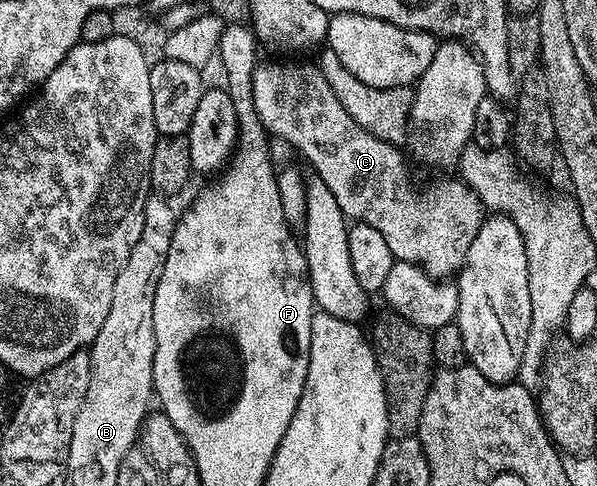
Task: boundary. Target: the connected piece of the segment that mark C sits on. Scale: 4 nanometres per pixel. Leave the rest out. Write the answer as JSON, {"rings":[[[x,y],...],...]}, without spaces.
{"rings":[[[259,63],[255,67],[254,74],[250,78],[250,100],[254,104],[256,114],[260,118],[260,122],[266,127],[267,133],[271,137],[279,136],[286,144],[291,144],[296,151],[302,152],[302,156],[311,164],[313,171],[324,182],[324,186],[328,186],[328,190],[332,190],[333,196],[336,197],[336,202],[340,205],[340,210],[351,221],[359,224],[367,224],[372,226],[372,230],[380,230],[380,235],[384,238],[384,242],[388,242],[388,250],[392,250],[395,261],[404,263],[417,264],[428,275],[435,278],[450,278],[459,273],[462,264],[465,262],[465,256],[468,254],[468,248],[472,244],[472,240],[476,237],[477,231],[480,230],[484,219],[484,209],[480,198],[467,185],[462,183],[461,179],[454,180],[438,180],[435,184],[427,186],[423,192],[413,192],[410,189],[410,180],[406,177],[406,160],[407,157],[397,152],[395,145],[388,140],[381,140],[375,136],[373,132],[366,131],[361,127],[359,122],[350,116],[349,112],[340,104],[340,99],[336,98],[333,93],[332,86],[322,73],[317,63],[313,64],[262,64]]]}

